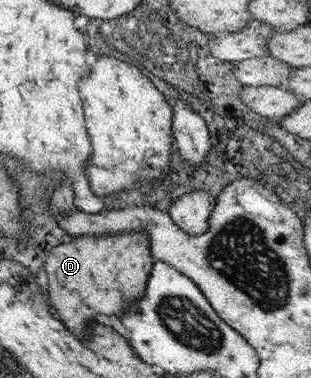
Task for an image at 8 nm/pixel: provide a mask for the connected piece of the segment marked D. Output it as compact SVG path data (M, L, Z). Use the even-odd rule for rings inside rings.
M131 231L112 235L76 235L70 243L61 243L47 253L43 269L47 274L47 294L51 308L63 322L63 316L79 324L65 324L79 340L85 338L85 318L96 314L117 316L146 288L152 262L145 231ZM65 290L65 296L63 296Z

